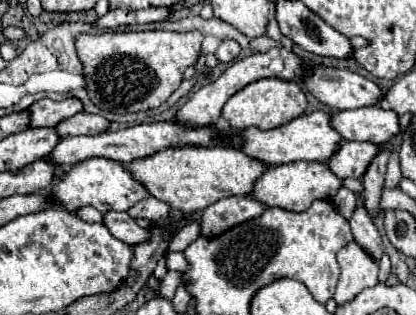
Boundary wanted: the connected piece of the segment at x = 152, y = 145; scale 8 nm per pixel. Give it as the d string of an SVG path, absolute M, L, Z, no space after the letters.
M162 121L162 123L152 123L152 125L136 125L136 127L128 127L128 129L120 129L120 131L104 131L98 133L94 137L64 137L58 141L58 145L54 147L54 151L50 153L48 161L58 165L58 167L70 167L74 163L86 161L90 157L106 157L112 161L118 161L122 165L128 165L134 159L140 157L148 157L160 149L166 147L174 147L174 145L216 145L216 135L214 135L214 127L206 127L206 131L182 131L182 127L178 127L172 121Z

